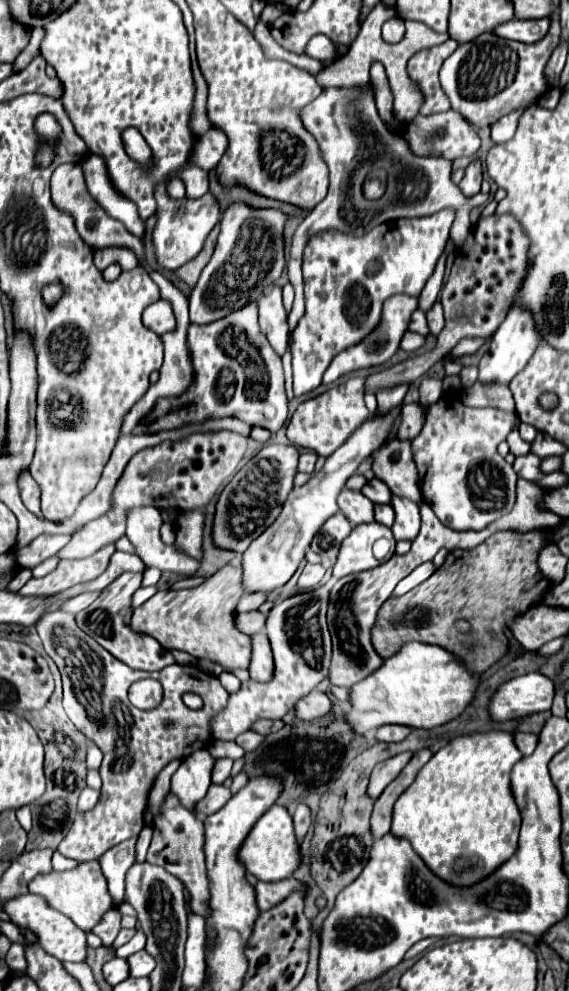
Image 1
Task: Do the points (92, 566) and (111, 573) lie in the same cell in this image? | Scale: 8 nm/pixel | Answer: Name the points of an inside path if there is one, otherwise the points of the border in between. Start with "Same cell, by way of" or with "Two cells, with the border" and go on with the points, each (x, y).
Two cells, with the border (66, 593), (68, 590), (75, 589), (76, 586), (87, 585), (88, 582), (98, 579), (107, 570), (110, 558), (115, 554), (116, 550)

